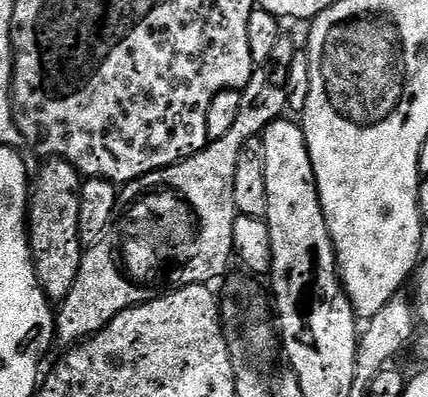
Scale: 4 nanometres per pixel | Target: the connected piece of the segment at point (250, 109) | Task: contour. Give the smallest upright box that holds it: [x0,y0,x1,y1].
[55,40,297,348]

